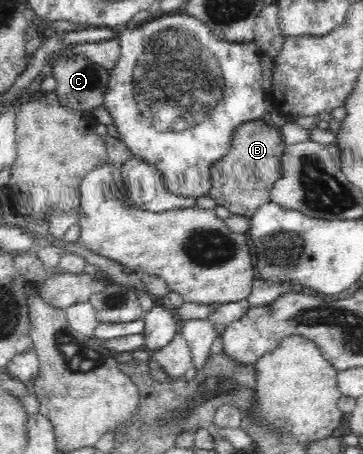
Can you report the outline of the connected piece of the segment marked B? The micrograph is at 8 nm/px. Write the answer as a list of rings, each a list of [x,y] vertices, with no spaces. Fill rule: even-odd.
[[[261,118],[237,127],[229,145],[227,154],[212,168],[213,188],[206,196],[211,197],[217,206],[227,209],[229,214],[250,219],[263,204],[272,202],[272,189],[282,176],[281,156],[286,144],[280,127]]]

